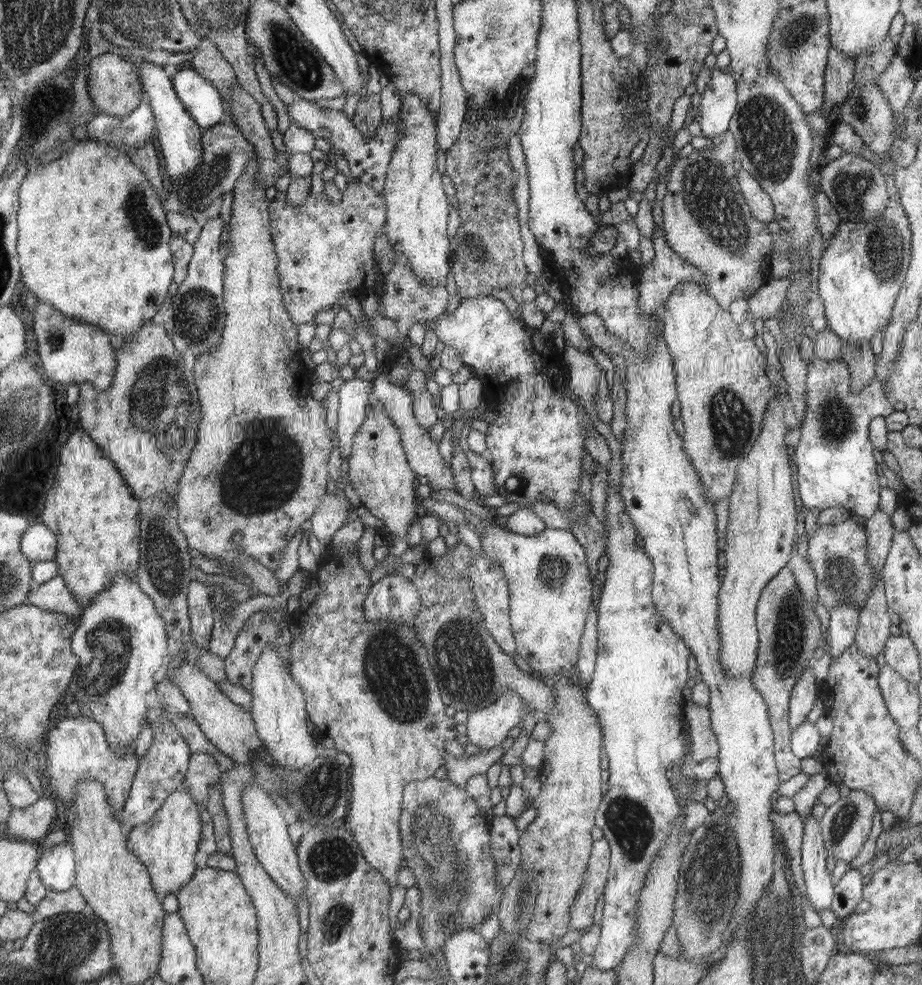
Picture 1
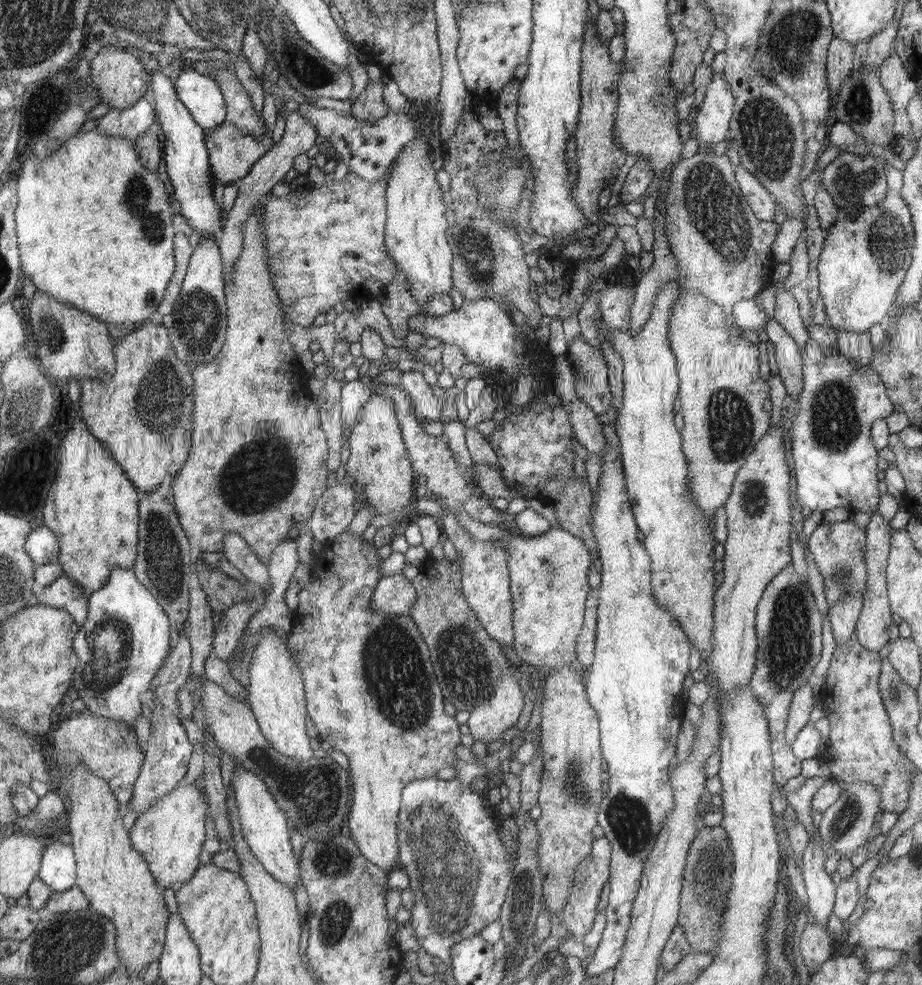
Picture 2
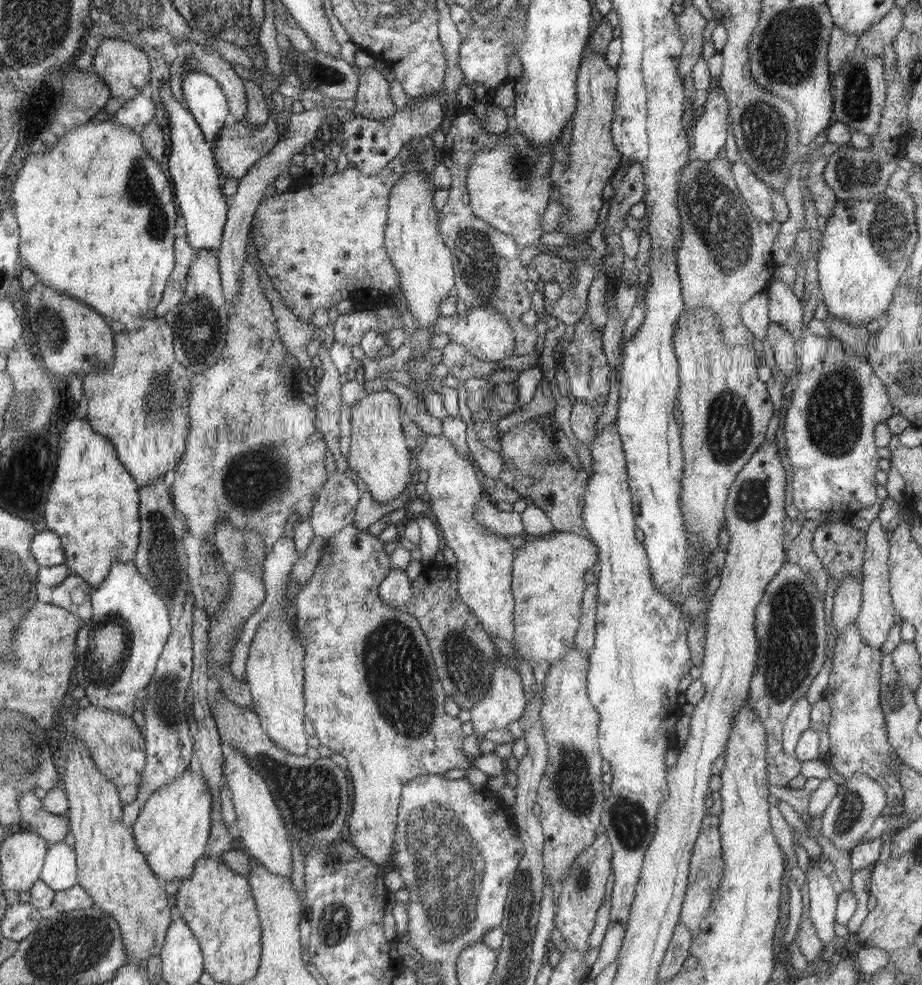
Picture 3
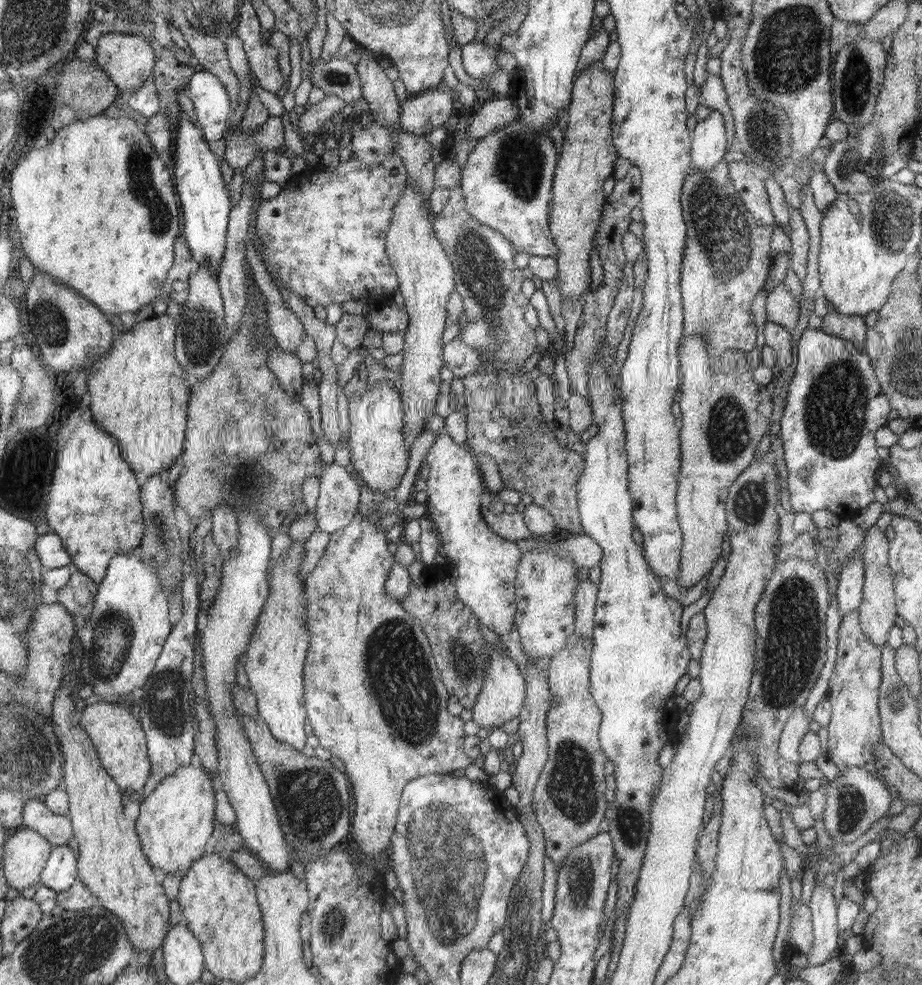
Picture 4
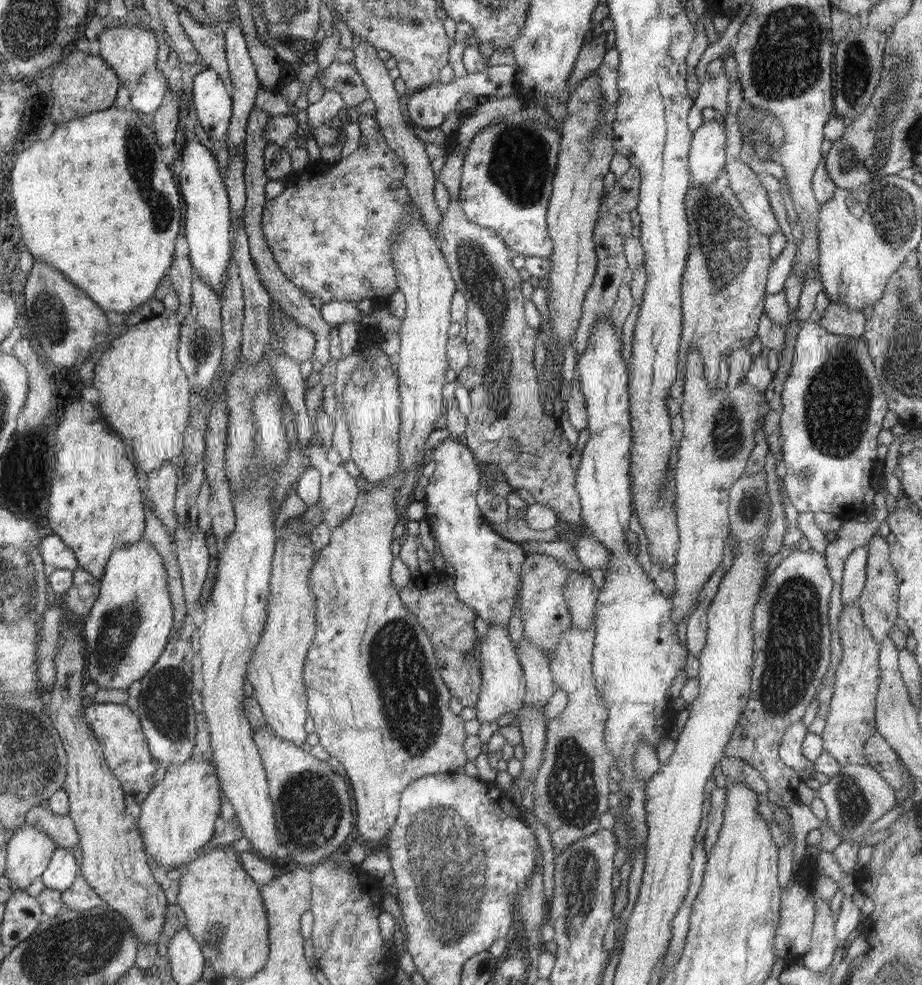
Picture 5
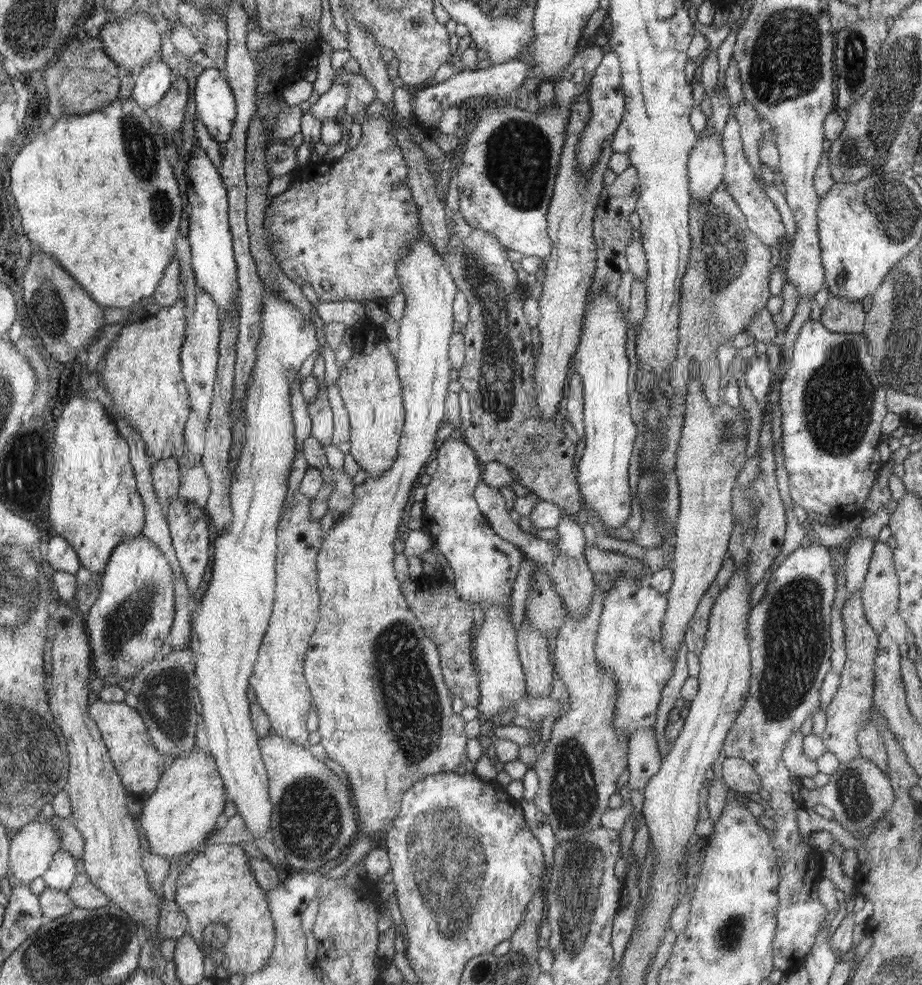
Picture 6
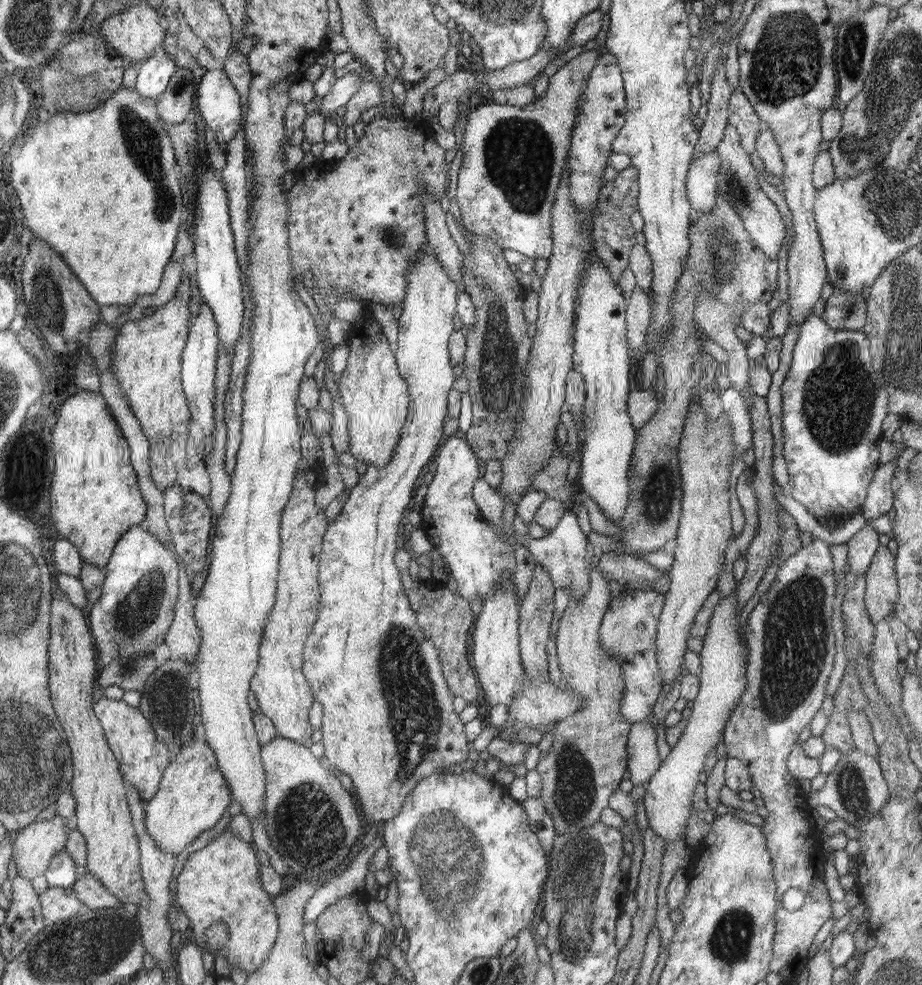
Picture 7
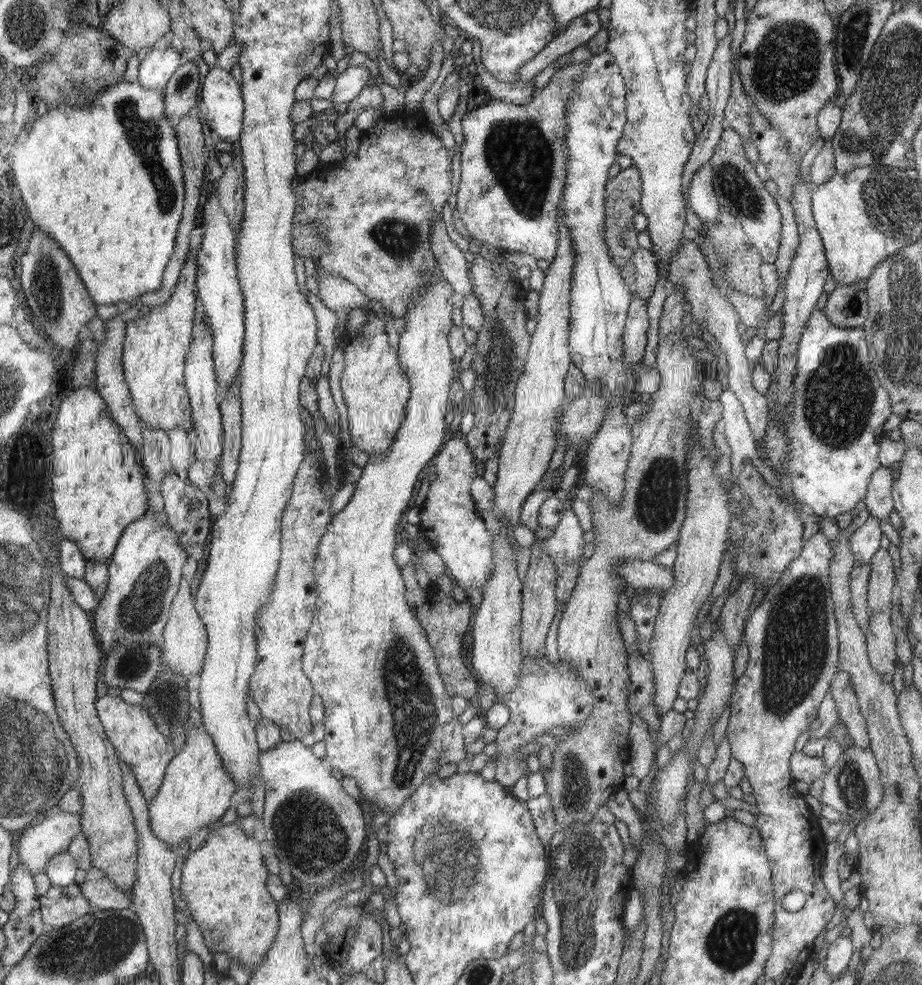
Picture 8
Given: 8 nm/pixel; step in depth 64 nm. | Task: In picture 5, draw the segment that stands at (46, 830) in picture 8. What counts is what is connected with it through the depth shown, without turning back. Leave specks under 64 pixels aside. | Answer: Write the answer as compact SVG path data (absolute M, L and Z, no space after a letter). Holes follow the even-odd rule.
M22 825L14 831L8 846L8 870L6 876L20 889L28 888L38 877L42 877L50 865L52 854L55 854L56 842L48 834L32 825Z

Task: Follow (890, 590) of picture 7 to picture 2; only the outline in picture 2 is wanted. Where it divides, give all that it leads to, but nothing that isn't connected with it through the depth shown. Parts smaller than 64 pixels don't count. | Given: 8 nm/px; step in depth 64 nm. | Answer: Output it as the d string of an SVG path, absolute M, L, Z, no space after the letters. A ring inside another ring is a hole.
M874 512L870 517L869 524L865 527L867 544L865 545L864 556L867 560L868 585L864 589L863 606L856 623L856 640L867 647L868 651L879 652L884 645L890 641L890 626L892 620L892 609L888 600L886 567L888 566L889 552L891 549L892 528L879 512Z

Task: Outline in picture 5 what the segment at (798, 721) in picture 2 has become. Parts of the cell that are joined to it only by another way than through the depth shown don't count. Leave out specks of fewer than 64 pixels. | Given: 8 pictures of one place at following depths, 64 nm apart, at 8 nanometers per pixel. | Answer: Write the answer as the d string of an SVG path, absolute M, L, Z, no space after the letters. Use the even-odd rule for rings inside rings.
M793 723L780 742L780 758L798 773L800 770L814 770L813 762L802 754L802 744L806 733L808 731L803 723Z

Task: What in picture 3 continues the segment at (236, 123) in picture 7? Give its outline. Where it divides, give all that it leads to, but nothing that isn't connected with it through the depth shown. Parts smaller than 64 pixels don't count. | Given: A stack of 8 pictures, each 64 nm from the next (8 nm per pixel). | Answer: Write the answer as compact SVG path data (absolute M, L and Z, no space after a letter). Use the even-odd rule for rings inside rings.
M202 71L186 72L181 85L188 110L199 122L206 139L214 141L230 111L223 87L212 75Z

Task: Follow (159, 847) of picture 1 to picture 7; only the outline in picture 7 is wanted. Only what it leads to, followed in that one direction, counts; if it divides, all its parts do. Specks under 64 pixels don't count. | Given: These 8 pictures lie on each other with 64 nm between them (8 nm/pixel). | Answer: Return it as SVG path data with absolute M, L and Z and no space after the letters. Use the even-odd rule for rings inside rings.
M194 732L192 739L174 755L160 783L155 798L147 802L144 823L146 831L162 851L177 855L186 850L200 832L212 828L224 816L230 804L231 788L219 768L216 753L207 741L200 742Z

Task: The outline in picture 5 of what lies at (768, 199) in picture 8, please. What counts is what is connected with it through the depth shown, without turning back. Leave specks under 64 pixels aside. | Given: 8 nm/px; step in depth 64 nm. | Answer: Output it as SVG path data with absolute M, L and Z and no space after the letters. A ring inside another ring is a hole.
M732 79L728 85L728 117L723 119L724 130L727 132L727 162L725 165L725 172L728 178L731 179L731 190L738 196L739 202L743 206L743 210L747 212L747 216L751 220L752 227L760 230L760 234L766 237L771 237L780 230L774 210L770 206L770 200L766 196L766 190L762 188L758 176L754 176L754 170L738 160L738 154L742 150L742 134L740 134L740 124L738 122L738 108L744 103L743 88L741 82Z

